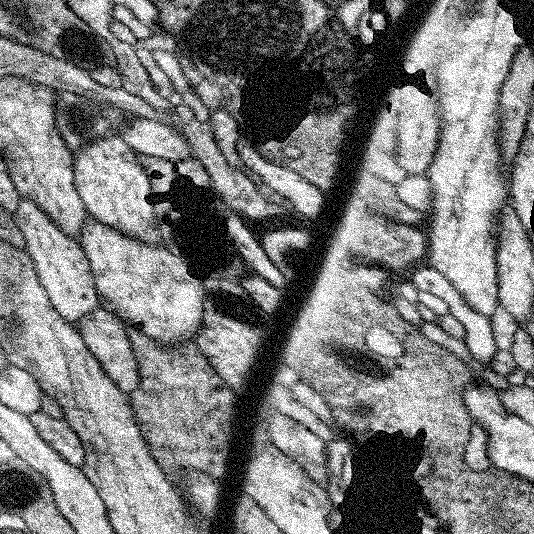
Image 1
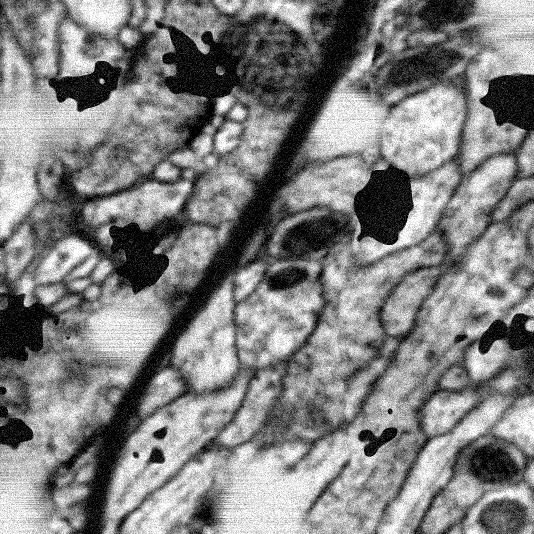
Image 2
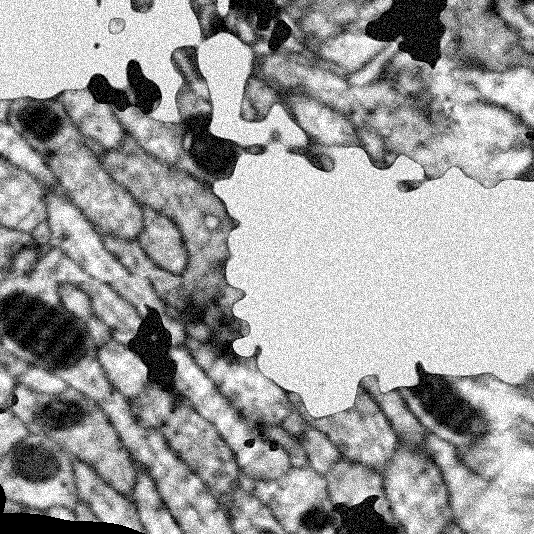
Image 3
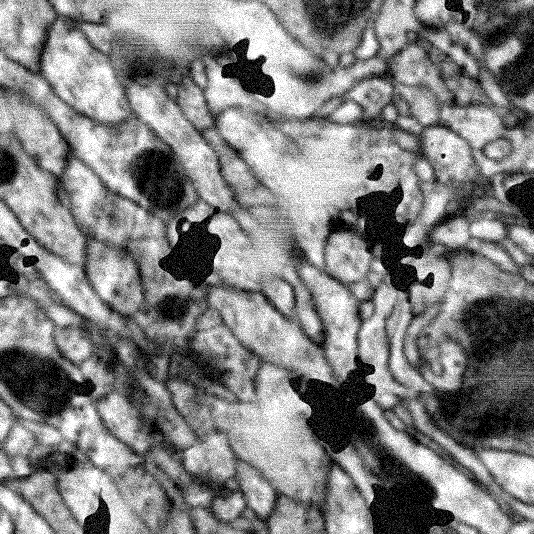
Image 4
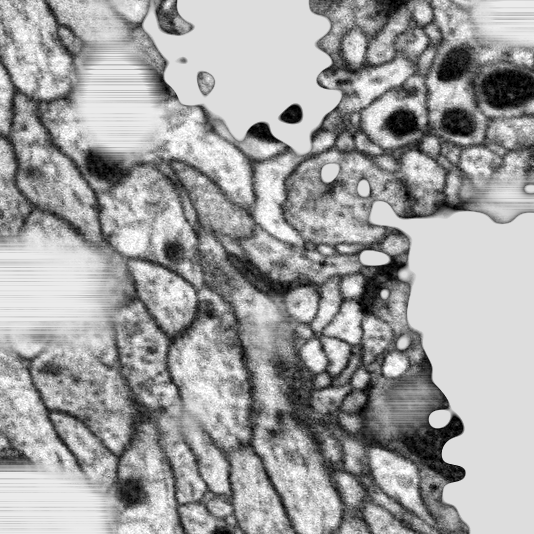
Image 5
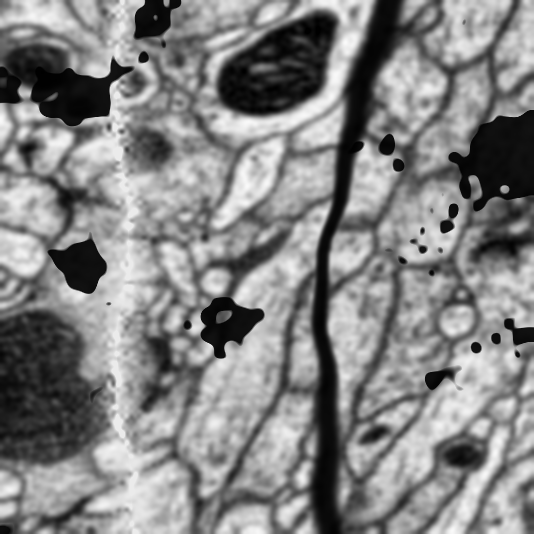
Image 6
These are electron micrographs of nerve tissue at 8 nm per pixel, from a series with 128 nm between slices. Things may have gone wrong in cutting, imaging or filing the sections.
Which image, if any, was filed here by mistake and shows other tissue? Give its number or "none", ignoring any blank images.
none

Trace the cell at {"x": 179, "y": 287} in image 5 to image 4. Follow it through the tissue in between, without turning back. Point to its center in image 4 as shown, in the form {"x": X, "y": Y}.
{"x": 256, "y": 325}

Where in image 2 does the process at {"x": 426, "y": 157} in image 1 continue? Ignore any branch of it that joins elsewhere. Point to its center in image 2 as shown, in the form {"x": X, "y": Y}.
{"x": 89, "y": 62}

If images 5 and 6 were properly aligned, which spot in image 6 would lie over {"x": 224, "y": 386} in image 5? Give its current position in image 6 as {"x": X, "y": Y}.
{"x": 296, "y": 361}

